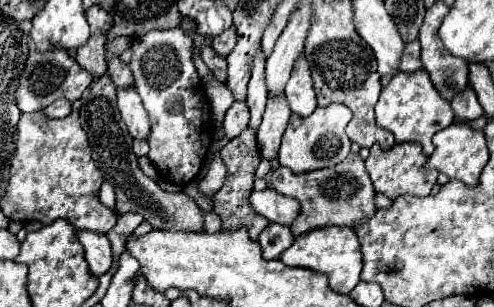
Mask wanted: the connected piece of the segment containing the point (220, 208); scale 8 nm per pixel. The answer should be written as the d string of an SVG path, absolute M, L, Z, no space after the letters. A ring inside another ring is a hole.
M243 130L237 138L229 140L223 150L221 150L223 164L227 166L227 178L223 188L213 196L213 212L219 214L223 222L223 230L237 230L241 226L247 228L249 238L257 240L261 230L269 224L267 218L261 218L251 206L249 206L249 194L253 192L253 178L255 178L255 168L261 162L261 154L257 148L257 130Z

